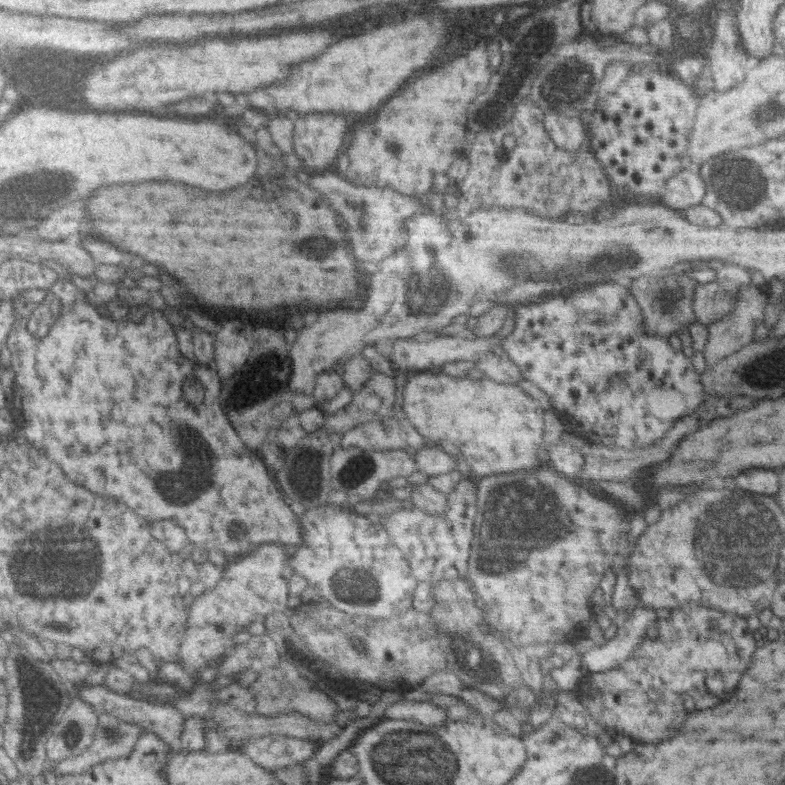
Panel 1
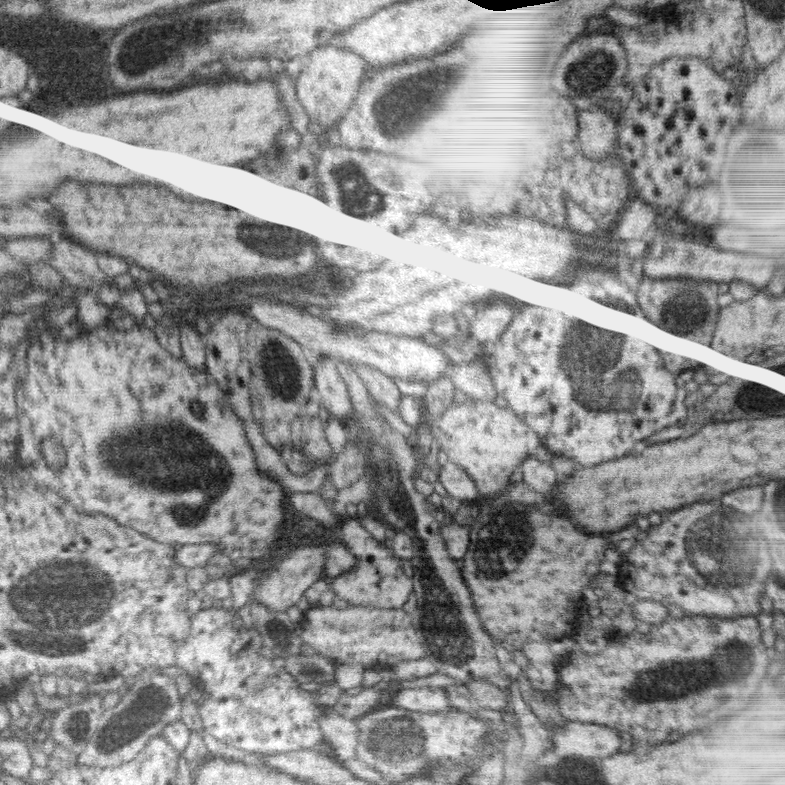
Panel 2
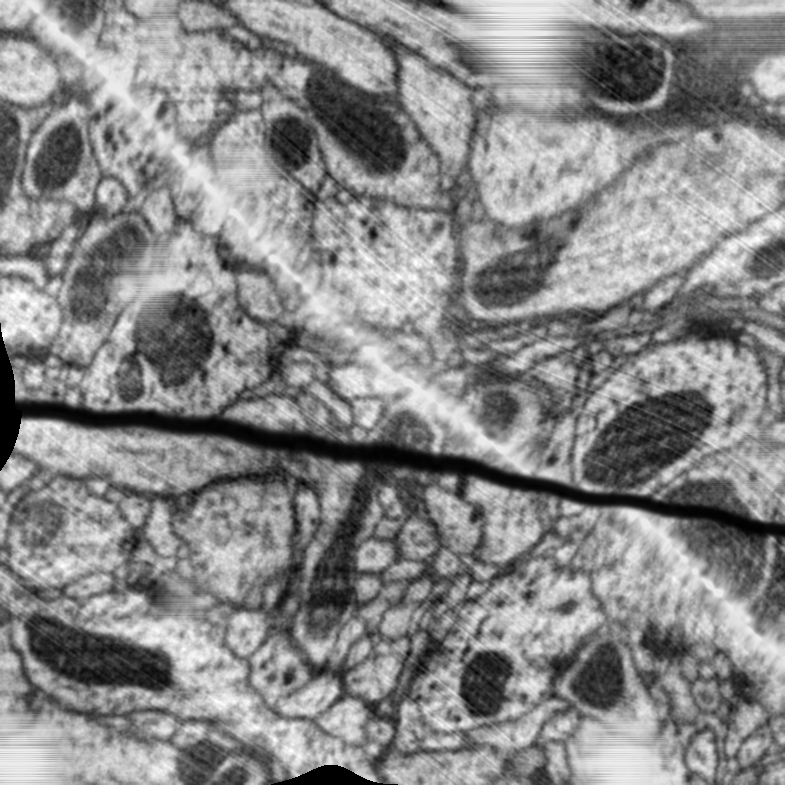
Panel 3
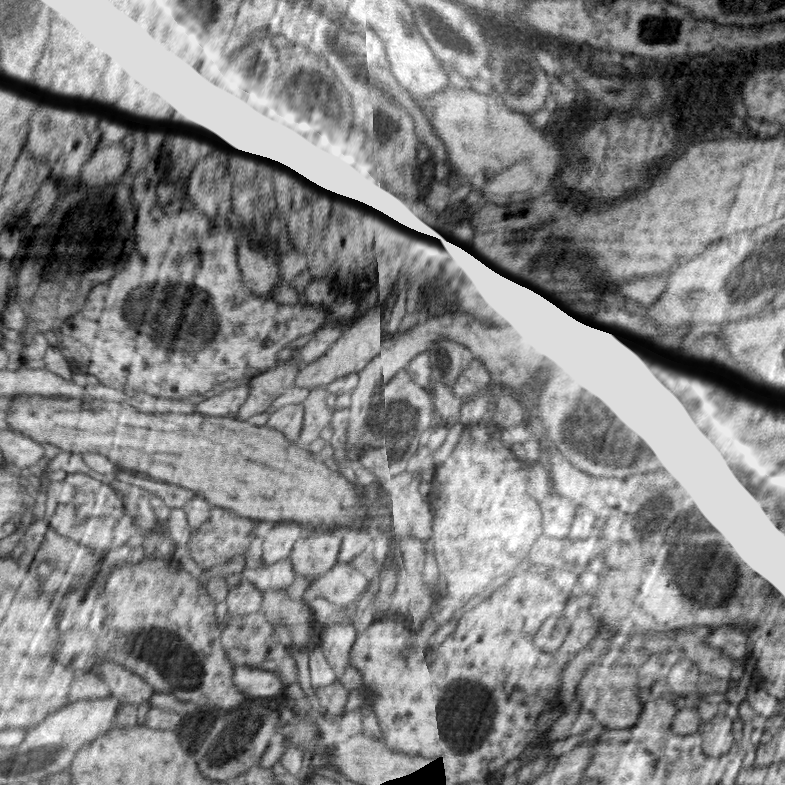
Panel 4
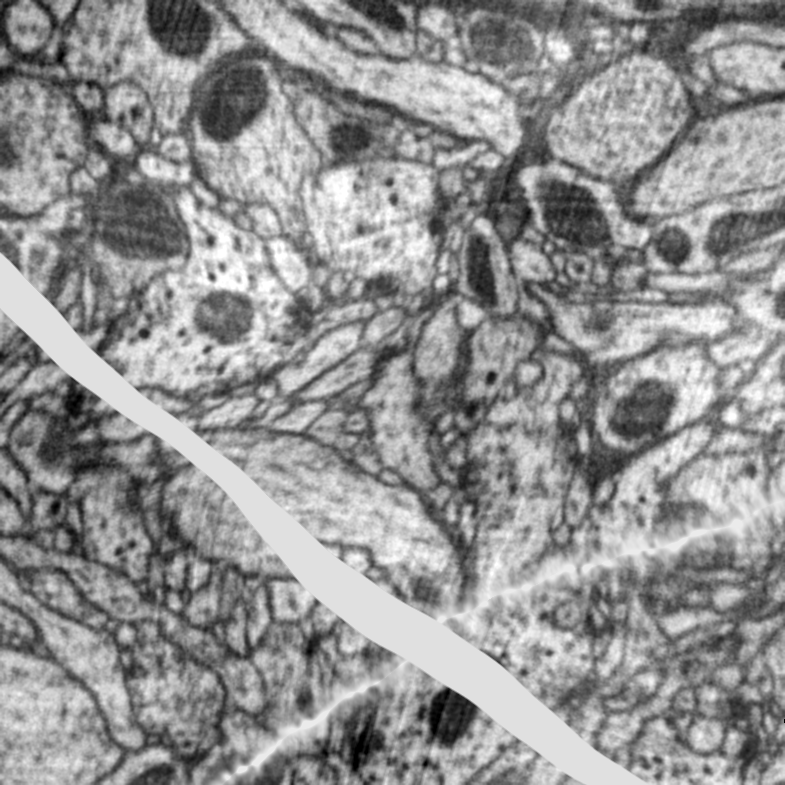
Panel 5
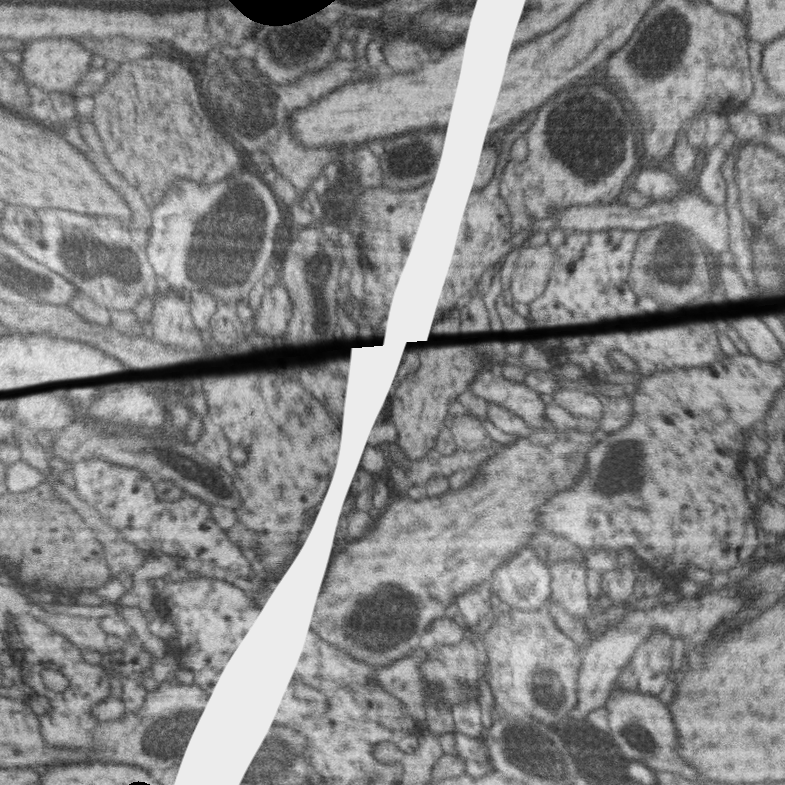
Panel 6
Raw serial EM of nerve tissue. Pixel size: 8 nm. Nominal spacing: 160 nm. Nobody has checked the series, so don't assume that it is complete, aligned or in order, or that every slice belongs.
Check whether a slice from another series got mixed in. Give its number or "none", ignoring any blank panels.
none

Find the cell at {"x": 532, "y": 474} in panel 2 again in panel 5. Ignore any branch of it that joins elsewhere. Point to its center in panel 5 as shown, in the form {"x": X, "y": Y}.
{"x": 336, "y": 345}

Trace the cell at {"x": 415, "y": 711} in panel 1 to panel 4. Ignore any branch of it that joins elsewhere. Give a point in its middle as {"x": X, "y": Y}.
{"x": 257, "y": 683}

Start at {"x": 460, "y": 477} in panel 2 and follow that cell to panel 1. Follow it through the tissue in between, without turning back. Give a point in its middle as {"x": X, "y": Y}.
{"x": 432, "y": 461}

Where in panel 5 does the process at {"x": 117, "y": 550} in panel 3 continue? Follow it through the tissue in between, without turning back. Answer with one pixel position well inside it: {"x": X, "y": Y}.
{"x": 52, "y": 588}

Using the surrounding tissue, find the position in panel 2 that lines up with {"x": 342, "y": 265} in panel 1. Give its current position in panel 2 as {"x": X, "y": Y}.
{"x": 319, "y": 262}

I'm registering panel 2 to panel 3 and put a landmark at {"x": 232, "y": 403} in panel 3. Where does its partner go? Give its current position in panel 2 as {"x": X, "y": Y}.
{"x": 524, "y": 415}

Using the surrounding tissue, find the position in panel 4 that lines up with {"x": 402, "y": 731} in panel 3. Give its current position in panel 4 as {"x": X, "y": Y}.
{"x": 381, "y": 726}

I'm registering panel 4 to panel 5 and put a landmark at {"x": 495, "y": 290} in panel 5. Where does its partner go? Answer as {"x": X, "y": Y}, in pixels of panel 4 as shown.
{"x": 437, "y": 338}

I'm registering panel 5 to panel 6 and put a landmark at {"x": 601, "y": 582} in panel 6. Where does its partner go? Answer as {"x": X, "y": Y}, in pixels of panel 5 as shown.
{"x": 205, "y": 611}

